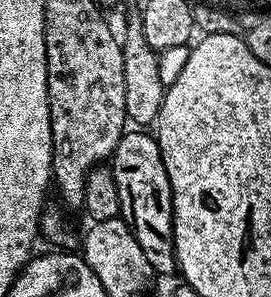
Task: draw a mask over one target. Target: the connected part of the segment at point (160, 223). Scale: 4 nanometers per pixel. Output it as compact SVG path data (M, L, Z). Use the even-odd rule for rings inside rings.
M129 130L121 137L117 148L111 157L111 167L115 174L115 182L119 186L119 202L121 203L120 217L125 220L127 226L133 229L135 238L147 254L147 259L153 267L154 273L169 276L178 271L177 252L173 249L173 195L171 194L171 182L167 178L167 170L163 166L163 154L157 145L156 135L149 136L145 130Z

